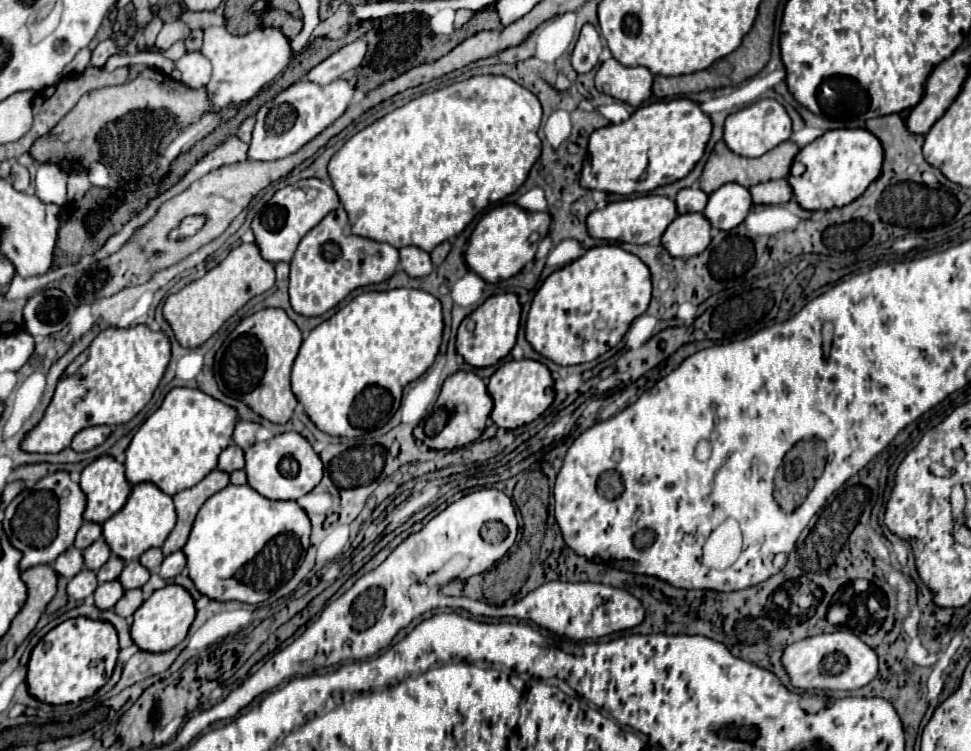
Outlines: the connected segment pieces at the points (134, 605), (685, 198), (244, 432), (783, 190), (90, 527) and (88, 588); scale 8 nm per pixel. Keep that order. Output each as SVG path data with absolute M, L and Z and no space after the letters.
M126 590L124 592L124 596L116 602L116 606L114 606L114 612L118 614L118 616L122 616L122 618L130 618L138 608L140 608L140 604L144 602L144 596L142 596L142 590Z
M684 188L676 194L678 214L702 212L706 208L706 202L708 202L708 196L700 188Z
M238 422L236 428L234 428L234 434L232 434L232 442L236 446L240 446L242 450L248 450L256 442L254 434L256 434L258 428L260 426L254 424L254 422Z
M786 178L782 180L770 180L764 184L756 184L750 188L752 204L764 204L764 206L778 206L786 204L792 198L792 190Z
M84 522L76 534L76 540L74 540L74 546L84 550L88 548L92 542L96 542L98 538L102 538L102 528L94 522Z
M80 570L66 586L66 592L68 596L76 598L76 600L84 600L86 596L90 596L98 586L98 580L96 580L96 574L92 570Z

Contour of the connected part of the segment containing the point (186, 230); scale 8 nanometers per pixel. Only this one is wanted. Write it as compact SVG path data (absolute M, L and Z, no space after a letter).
M204 216L184 218L180 222L180 226L170 232L170 238L186 238L186 236L192 236L192 234L196 234L202 228L202 222L204 222Z

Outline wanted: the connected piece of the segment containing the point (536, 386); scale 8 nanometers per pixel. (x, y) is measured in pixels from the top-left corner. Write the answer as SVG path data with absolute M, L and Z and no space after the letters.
M512 360L502 364L488 382L488 394L494 402L492 408L492 422L498 428L514 430L518 426L524 426L532 420L536 420L554 400L554 380L548 372L548 368L536 360Z

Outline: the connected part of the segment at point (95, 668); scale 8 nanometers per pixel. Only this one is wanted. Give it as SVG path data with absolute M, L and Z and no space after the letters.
M72 618L52 628L32 650L26 670L28 692L48 704L70 704L92 696L112 676L118 656L118 636L110 622Z

